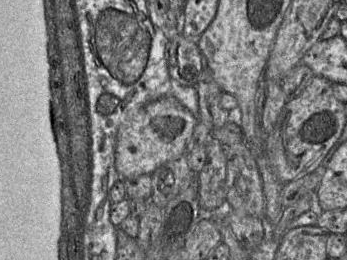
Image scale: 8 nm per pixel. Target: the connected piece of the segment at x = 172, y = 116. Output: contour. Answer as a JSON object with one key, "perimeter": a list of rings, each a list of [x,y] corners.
{"perimeter":[[[163,97],[145,105],[118,133],[115,166],[121,178],[153,174],[166,162],[186,153],[198,117],[174,97]]]}

